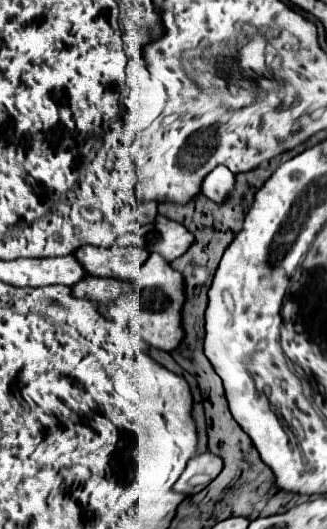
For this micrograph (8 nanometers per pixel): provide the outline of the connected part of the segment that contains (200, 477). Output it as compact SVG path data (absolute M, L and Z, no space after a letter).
M204 452L194 456L186 470L182 472L182 476L178 478L178 482L174 484L174 490L190 496L190 494L198 494L200 490L204 490L218 474L222 472L222 458L212 454L212 452Z

